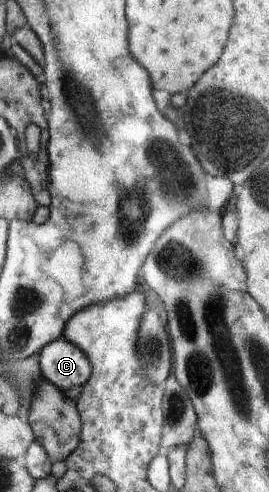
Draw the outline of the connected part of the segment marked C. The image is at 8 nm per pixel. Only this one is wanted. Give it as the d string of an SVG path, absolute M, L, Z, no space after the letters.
M63 337L48 343L38 355L44 380L61 392L83 387L91 377L92 365L88 355Z

